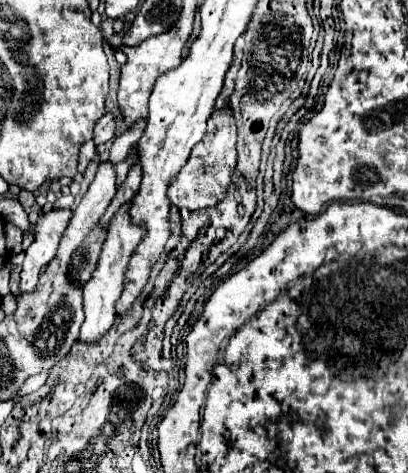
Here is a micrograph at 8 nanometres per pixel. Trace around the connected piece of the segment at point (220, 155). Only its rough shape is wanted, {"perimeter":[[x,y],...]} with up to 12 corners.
{"perimeter":[[211,112],[203,140],[172,180],[177,208],[224,197],[235,170],[235,118]]}

